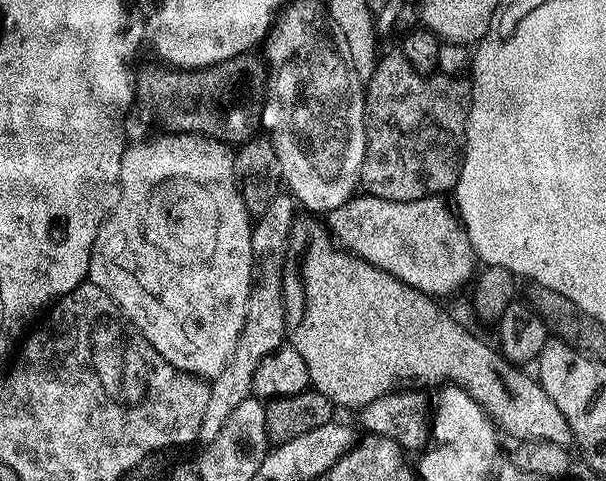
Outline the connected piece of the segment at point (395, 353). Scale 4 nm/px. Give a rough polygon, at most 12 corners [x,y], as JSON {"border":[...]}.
{"border":[[292,232],[287,341],[362,411],[443,379],[516,442],[573,436],[434,296]]}

